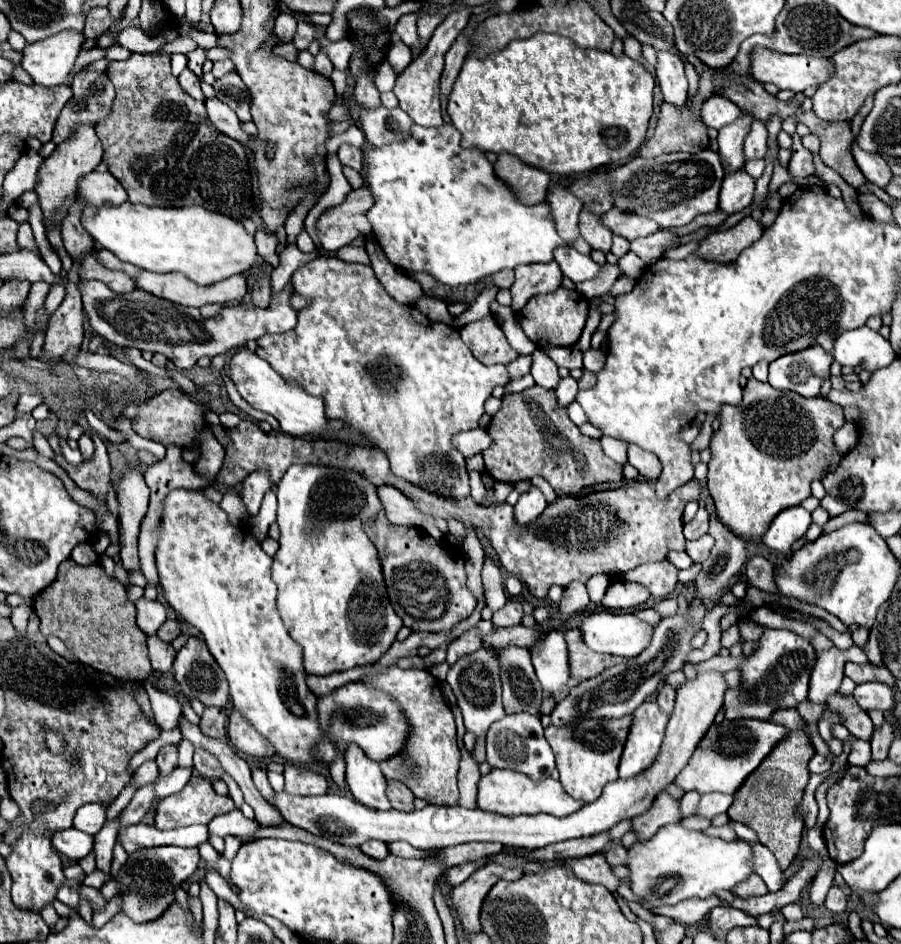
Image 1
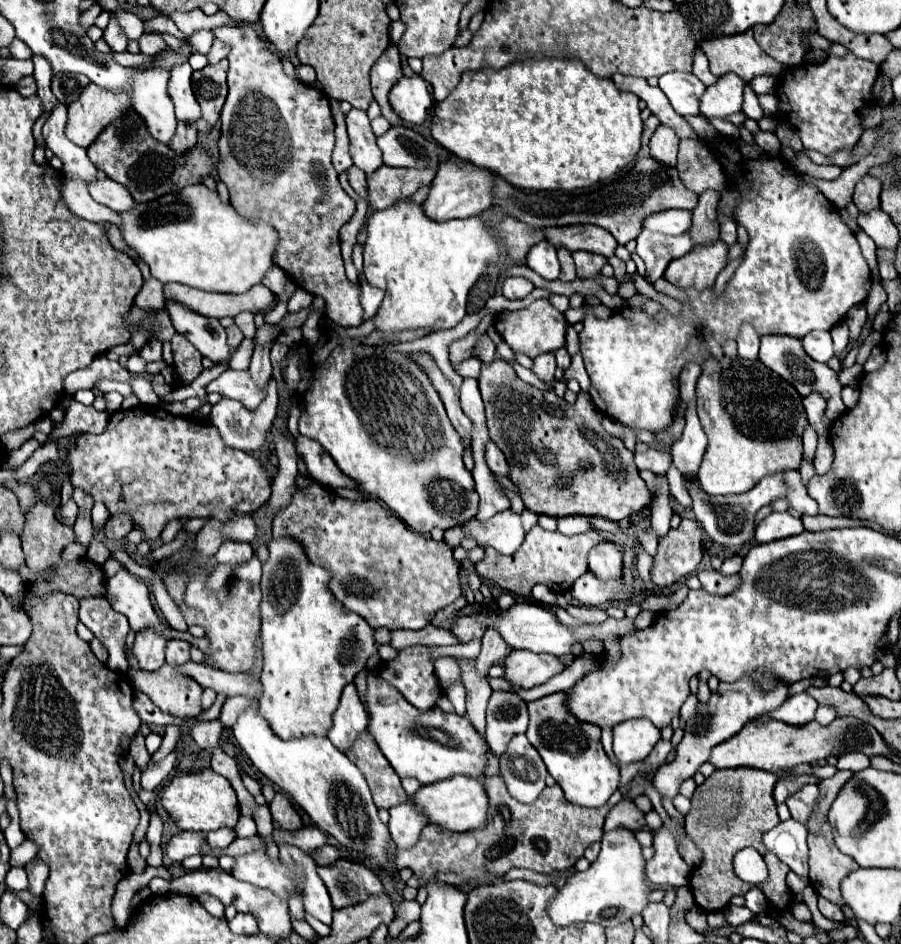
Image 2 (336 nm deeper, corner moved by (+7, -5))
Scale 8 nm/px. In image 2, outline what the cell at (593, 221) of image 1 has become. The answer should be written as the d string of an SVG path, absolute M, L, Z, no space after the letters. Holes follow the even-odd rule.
M574 251L572 257L574 257L576 273L580 279L586 279L586 277L600 273L602 265L606 263L604 255L594 255L594 253L586 253L586 251Z

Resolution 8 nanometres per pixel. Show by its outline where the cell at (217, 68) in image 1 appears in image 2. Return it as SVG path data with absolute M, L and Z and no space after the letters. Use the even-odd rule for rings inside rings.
M214 41L214 43L212 43L212 49L210 49L210 53L208 53L206 57L208 57L208 63L210 63L210 65L216 65L216 63L220 63L228 53L230 53L230 47L228 47L226 43Z

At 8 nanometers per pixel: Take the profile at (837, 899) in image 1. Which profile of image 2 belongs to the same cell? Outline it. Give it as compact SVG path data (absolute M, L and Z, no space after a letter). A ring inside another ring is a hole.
M820 897L820 899L818 899L818 909L820 909L820 913L822 913L826 919L832 919L832 921L844 923L844 913L842 913L840 905L836 905L836 903L832 903L832 901Z

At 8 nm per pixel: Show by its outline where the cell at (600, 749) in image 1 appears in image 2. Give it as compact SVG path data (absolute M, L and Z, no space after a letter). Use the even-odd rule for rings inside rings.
M554 693L532 701L528 703L528 711L530 725L526 737L544 759L548 773L562 787L566 799L584 807L606 805L610 795L618 789L620 771L618 765L610 761L600 743L600 727L574 717L568 709L566 693Z

